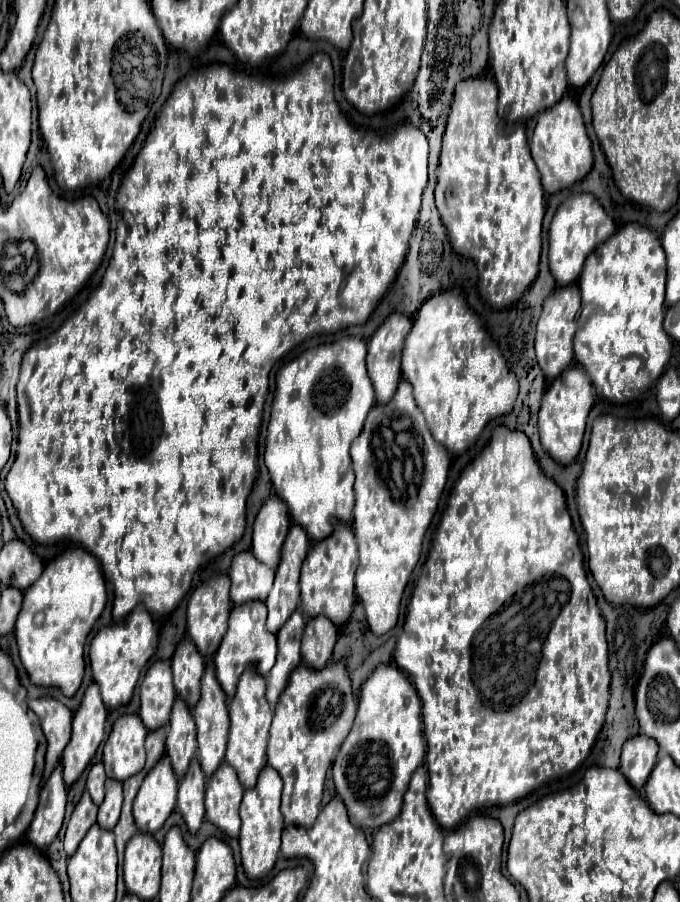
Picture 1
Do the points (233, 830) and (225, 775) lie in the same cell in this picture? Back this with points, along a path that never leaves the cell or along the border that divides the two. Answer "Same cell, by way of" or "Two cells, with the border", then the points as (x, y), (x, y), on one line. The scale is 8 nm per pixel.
Same cell, by way of (236, 798)

